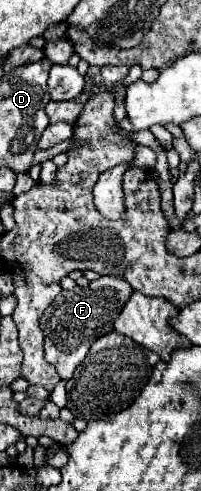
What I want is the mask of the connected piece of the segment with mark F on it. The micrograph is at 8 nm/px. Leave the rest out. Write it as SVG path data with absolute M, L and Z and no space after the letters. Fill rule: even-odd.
M100 277L90 281L86 287L76 287L72 291L62 291L52 305L40 317L40 329L44 333L44 353L46 361L56 367L60 379L68 381L80 361L88 355L88 349L96 337L114 329L114 321L122 311L124 303L132 295L132 287L124 279Z

